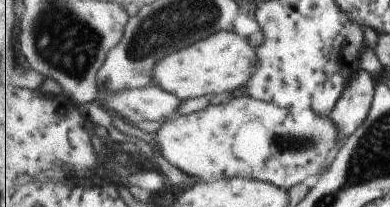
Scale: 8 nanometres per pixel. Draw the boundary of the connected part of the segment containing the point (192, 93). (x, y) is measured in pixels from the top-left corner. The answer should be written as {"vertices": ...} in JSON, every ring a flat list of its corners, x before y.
{"vertices":[[224,30,160,60,154,68,154,82,176,94,180,100,225,92,238,94,257,70,257,45,237,31]]}

